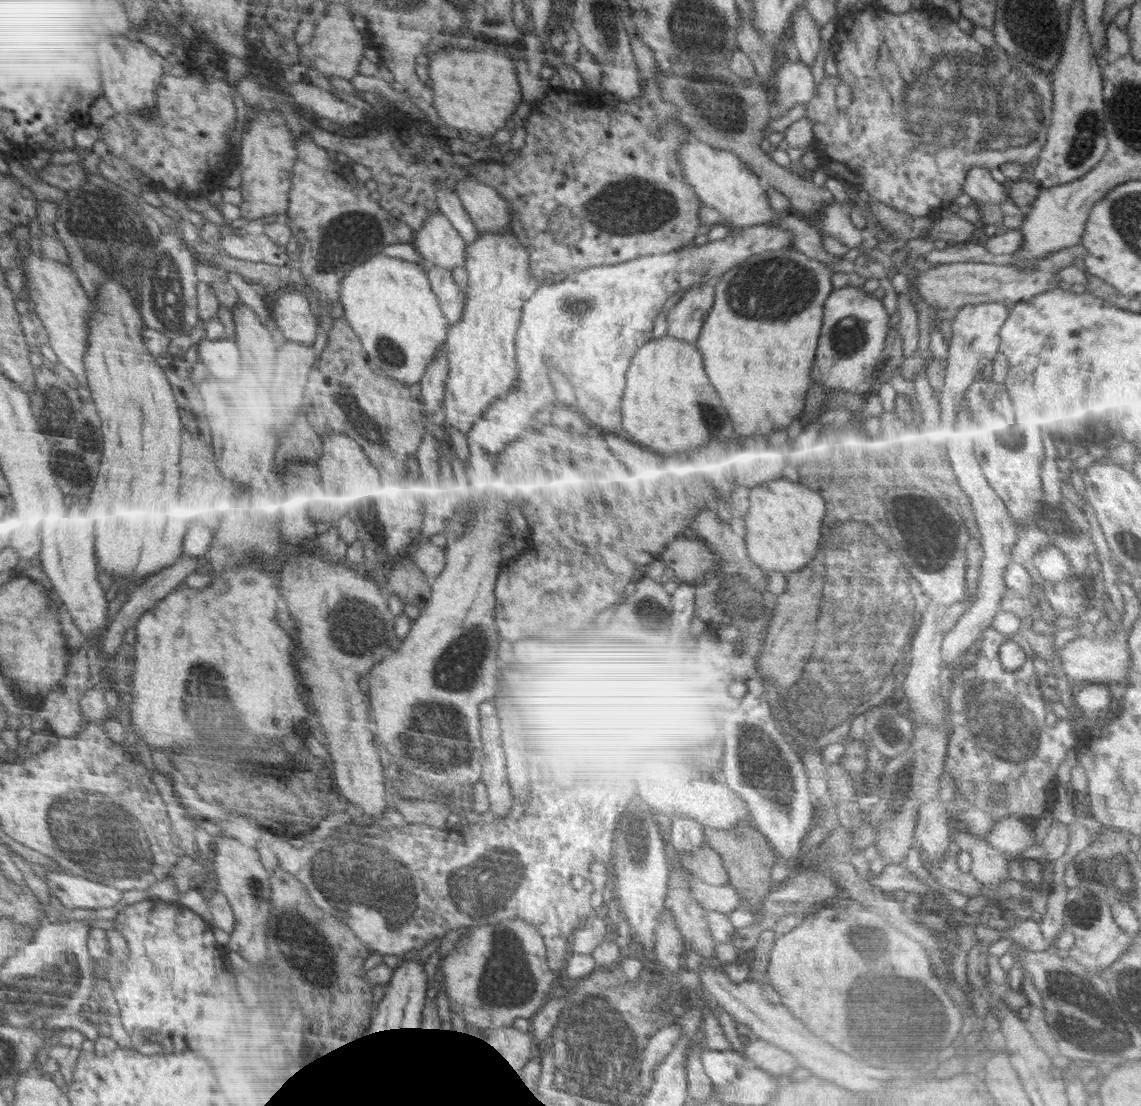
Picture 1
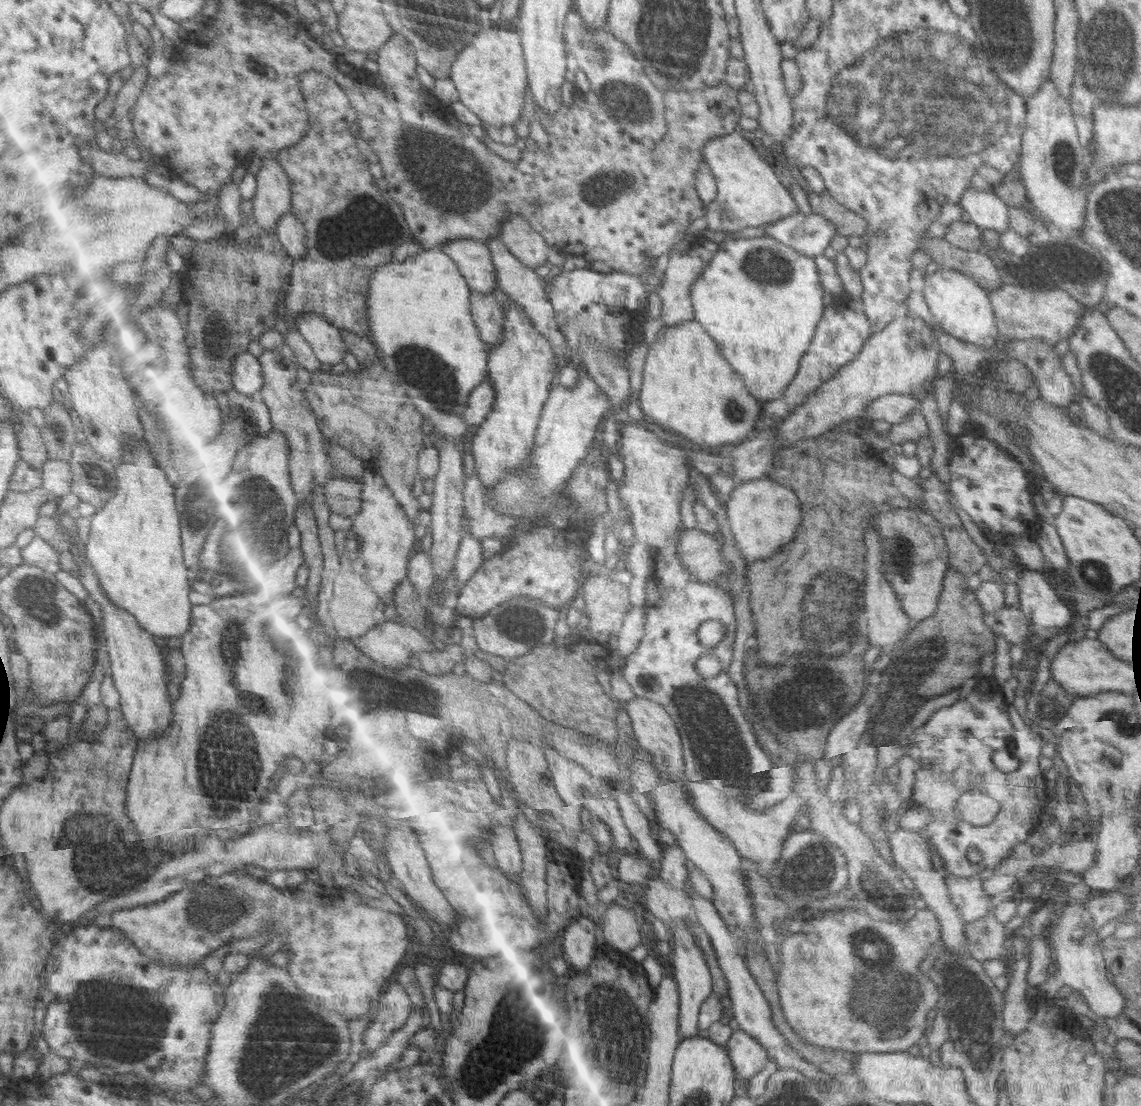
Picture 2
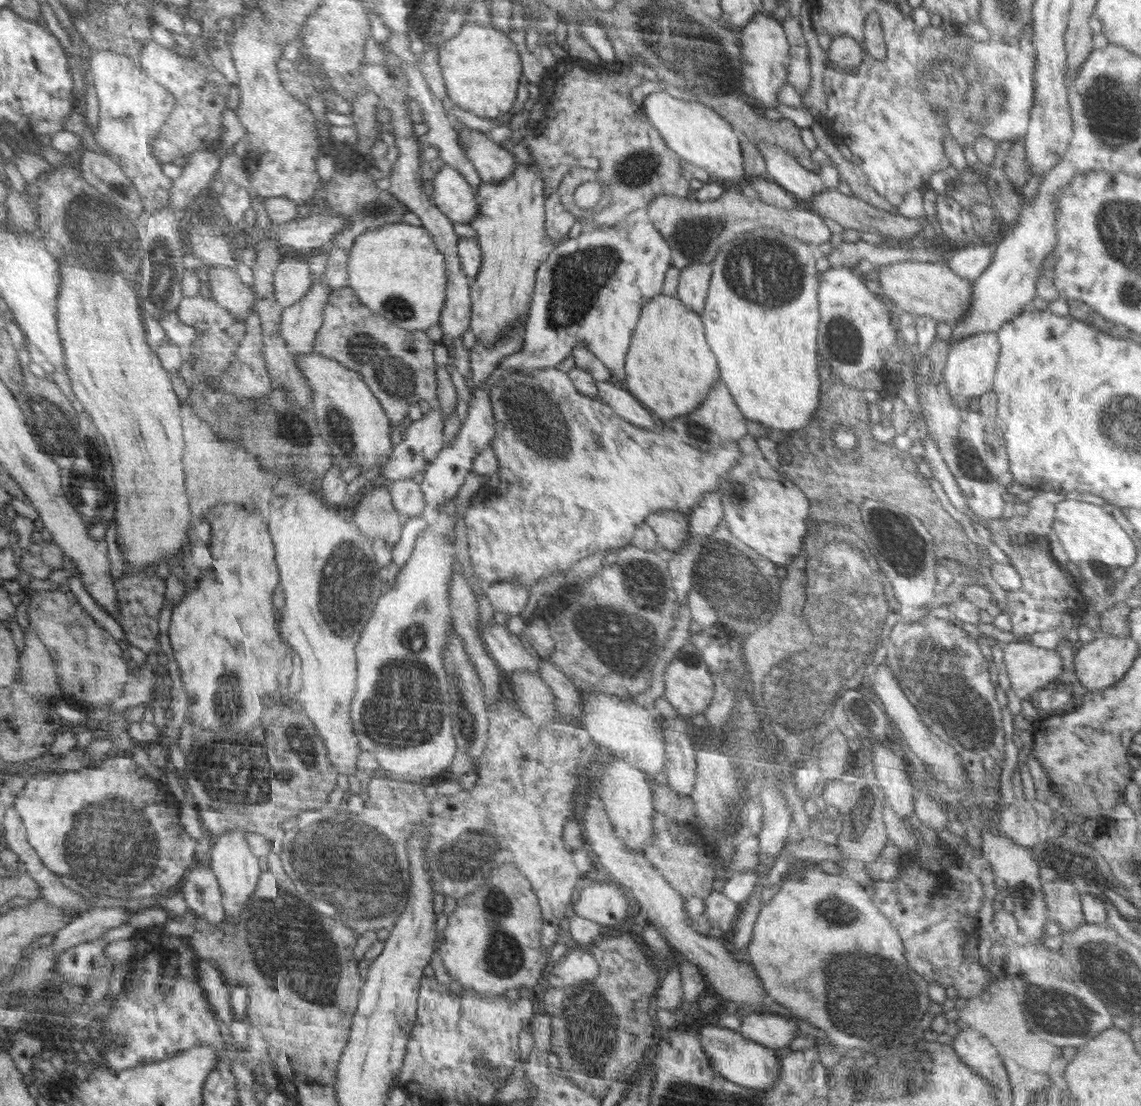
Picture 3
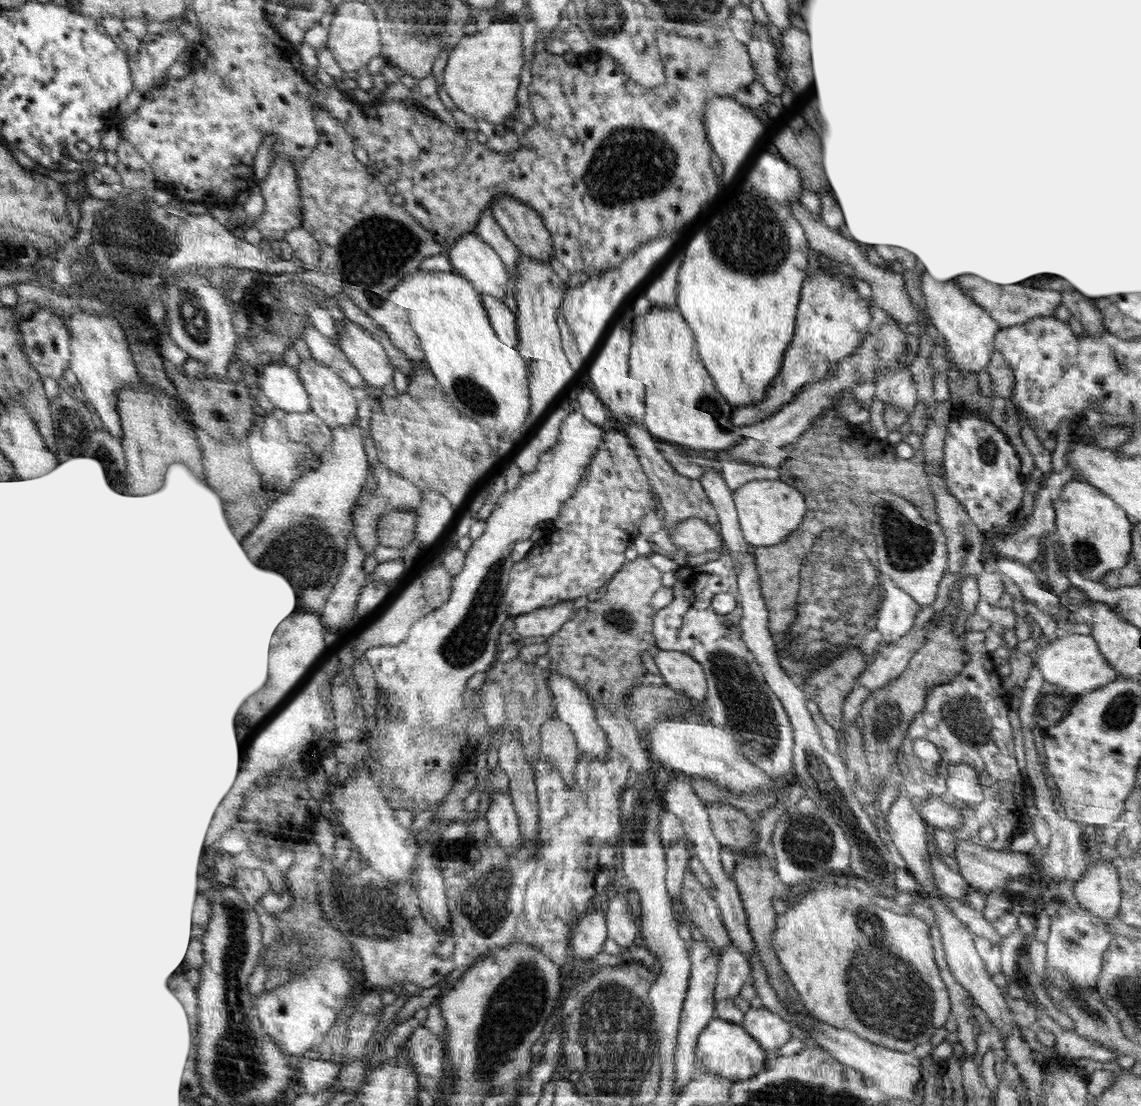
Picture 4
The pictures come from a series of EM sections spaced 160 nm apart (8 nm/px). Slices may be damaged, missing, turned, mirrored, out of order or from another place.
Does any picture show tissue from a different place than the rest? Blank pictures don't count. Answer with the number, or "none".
none

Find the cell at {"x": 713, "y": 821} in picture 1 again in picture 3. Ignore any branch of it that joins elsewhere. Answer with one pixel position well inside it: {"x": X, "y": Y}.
{"x": 622, "y": 727}

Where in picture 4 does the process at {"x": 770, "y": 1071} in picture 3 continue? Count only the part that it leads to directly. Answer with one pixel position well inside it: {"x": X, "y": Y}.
{"x": 729, "y": 1050}

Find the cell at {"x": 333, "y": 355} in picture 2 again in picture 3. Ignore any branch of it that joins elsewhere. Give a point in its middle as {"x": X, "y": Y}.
{"x": 293, "y": 280}

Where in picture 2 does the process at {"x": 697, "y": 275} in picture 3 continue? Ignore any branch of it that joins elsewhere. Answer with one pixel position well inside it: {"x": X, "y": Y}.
{"x": 686, "y": 264}

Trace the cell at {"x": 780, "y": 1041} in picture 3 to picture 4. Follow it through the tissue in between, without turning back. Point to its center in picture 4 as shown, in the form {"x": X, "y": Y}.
{"x": 771, "y": 1032}

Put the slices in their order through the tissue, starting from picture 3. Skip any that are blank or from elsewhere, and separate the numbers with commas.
3, 1, 4, 2

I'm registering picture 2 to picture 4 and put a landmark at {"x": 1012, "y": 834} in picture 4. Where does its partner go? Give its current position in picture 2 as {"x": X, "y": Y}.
{"x": 1024, "y": 826}

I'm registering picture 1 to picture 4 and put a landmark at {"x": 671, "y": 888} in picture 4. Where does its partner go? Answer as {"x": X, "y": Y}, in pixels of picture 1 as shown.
{"x": 666, "y": 923}

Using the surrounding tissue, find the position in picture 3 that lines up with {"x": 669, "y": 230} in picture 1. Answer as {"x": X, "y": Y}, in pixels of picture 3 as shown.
{"x": 668, "y": 189}

